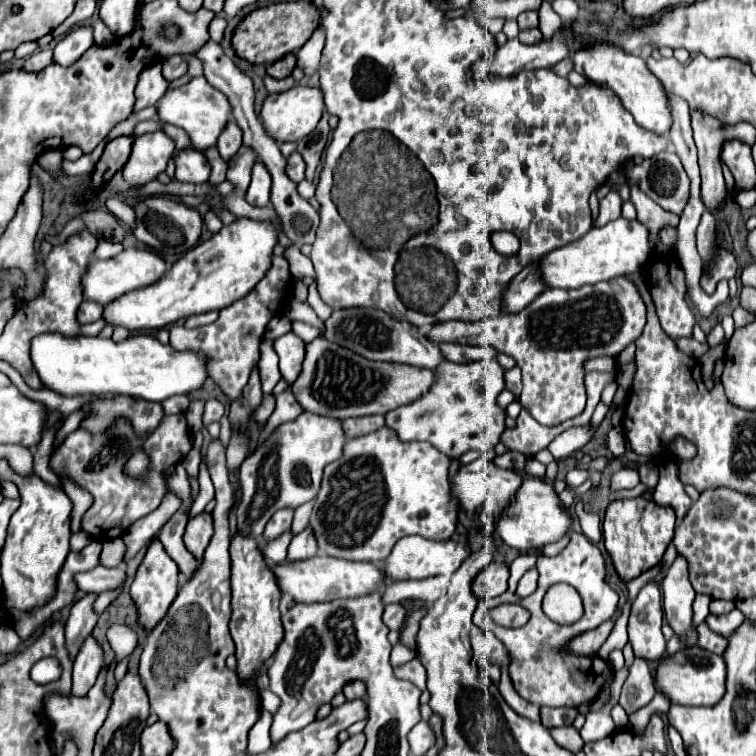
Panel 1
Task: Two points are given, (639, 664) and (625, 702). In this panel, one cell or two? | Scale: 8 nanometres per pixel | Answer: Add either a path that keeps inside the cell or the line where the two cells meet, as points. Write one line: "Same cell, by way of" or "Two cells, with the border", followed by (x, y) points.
Same cell, by way of (629, 683)

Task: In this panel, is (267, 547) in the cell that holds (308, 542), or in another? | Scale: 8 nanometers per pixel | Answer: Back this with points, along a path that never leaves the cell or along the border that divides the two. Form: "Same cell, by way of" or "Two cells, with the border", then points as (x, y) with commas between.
Two cells, with the border (285, 563), (287, 549), (289, 548), (290, 542), (292, 541), (293, 537)

